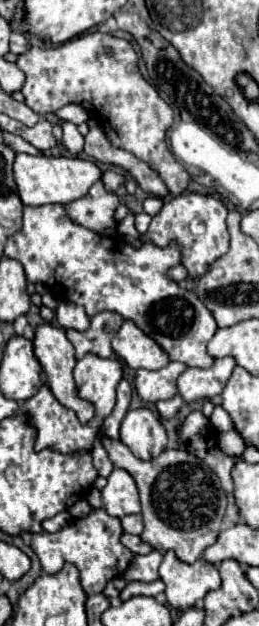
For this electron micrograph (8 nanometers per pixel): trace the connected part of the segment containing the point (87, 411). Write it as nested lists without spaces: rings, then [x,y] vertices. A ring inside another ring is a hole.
[[[41,323],[39,327],[35,327],[35,337],[33,337],[33,353],[37,357],[37,361],[41,363],[43,371],[47,373],[47,385],[53,391],[53,395],[57,397],[57,401],[69,409],[73,409],[79,417],[81,423],[87,423],[93,417],[93,405],[79,399],[77,397],[77,385],[73,381],[73,367],[75,367],[75,349],[69,343],[65,329],[61,327],[53,327],[49,323]]]

